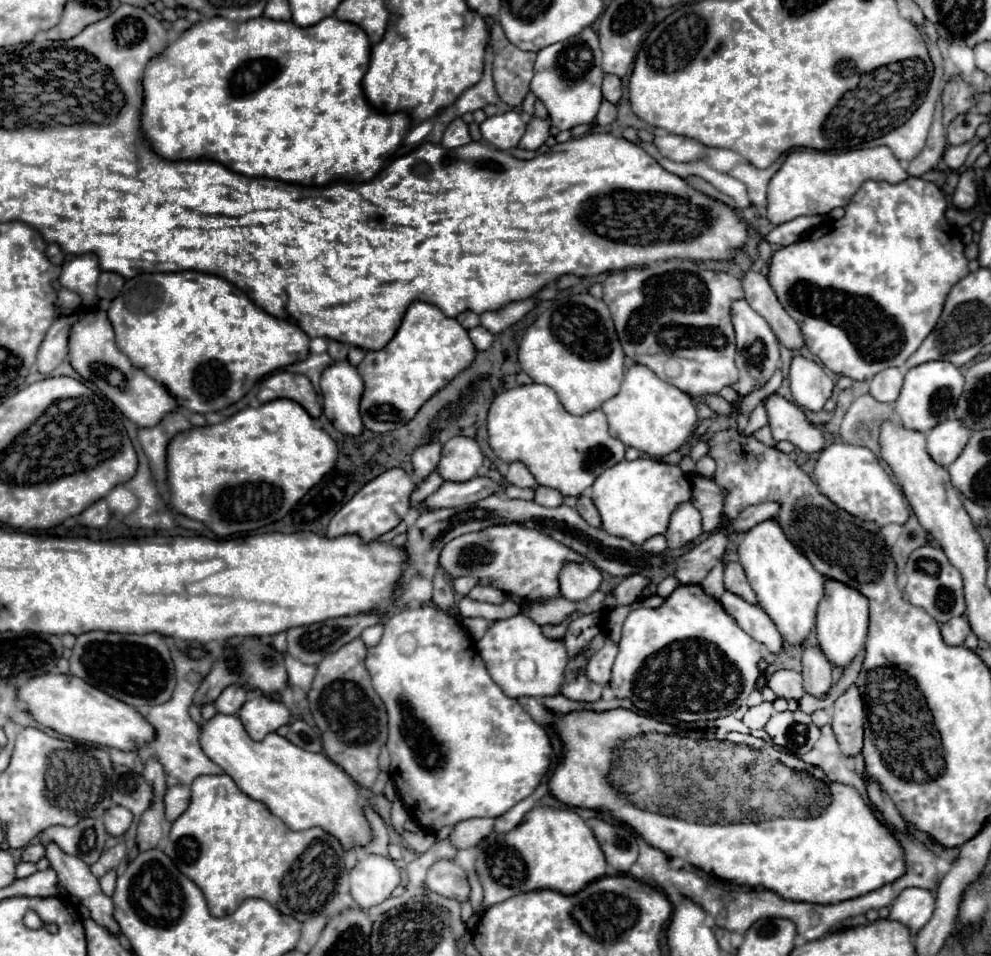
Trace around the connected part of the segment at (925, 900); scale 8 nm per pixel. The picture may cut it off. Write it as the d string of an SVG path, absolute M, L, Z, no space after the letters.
M905 888L901 896L891 906L891 918L911 928L911 934L917 934L931 918L935 908L935 898L925 888Z

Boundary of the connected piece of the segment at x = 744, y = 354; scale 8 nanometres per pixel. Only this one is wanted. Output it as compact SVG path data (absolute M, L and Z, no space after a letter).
M745 300L733 302L731 316L733 316L733 326L735 326L735 336L737 336L735 364L737 364L737 370L739 370L739 380L735 384L735 390L741 396L747 396L747 394L763 388L771 380L773 372L781 366L779 342L777 342L773 330L769 328L769 324Z

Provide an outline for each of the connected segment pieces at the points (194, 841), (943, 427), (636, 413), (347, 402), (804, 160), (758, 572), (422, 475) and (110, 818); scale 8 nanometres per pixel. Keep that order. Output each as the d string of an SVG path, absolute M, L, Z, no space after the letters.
M219 774L219 776L199 776L197 780L193 780L189 808L173 822L169 840L163 850L167 856L175 860L177 868L201 888L209 912L213 916L233 914L239 908L239 904L247 898L263 898L269 904L277 906L281 912L295 914L281 896L281 880L285 872L291 868L291 864L315 840L327 840L327 834L321 828L309 828L303 832L289 830L283 824L283 820L273 816L263 802L245 796L227 774Z
M957 418L945 420L927 432L927 452L937 464L949 466L963 452L969 436L971 432Z
M643 364L627 368L619 394L605 400L601 410L607 416L611 436L617 436L625 446L633 446L651 458L663 458L679 450L693 434L697 422L693 398L657 378L655 372Z
M335 362L321 374L323 412L335 430L347 436L357 436L357 432L365 430L359 414L361 392L361 376L349 362Z
M887 146L862 147L847 152L821 150L793 150L769 182L767 190L767 218L779 226L797 216L829 214L837 206L847 206L857 188L865 180L885 180L899 184L907 180L907 170L899 164Z
M769 518L745 532L739 544L739 564L757 594L759 606L769 614L783 638L789 644L803 642L815 624L817 604L823 598L825 576L821 576L821 572L805 560L805 554L787 540L775 518Z
M425 444L413 454L413 468L419 480L429 478L437 470L437 460L441 460L441 444Z
M113 806L105 812L103 816L103 822L105 822L105 828L111 836L123 836L129 828L129 824L133 822L133 814L127 810L127 808L121 808L121 806Z

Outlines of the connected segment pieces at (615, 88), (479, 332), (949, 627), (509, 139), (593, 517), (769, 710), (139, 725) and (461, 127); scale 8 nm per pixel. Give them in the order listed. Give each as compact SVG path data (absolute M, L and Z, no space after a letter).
M605 74L603 78L603 98L617 104L621 98L621 78L613 74Z
M483 326L471 328L469 330L469 338L473 340L473 344L475 344L477 350L489 350L491 344L493 344L493 340L495 340L495 336L487 328L483 328Z
M955 616L953 620L947 620L945 624L941 624L943 640L947 644L953 644L953 646L961 646L969 632L971 632L971 626L969 626L965 616Z
M515 110L491 116L481 124L481 136L497 150L515 148L523 134L525 134L525 122L521 114Z
M579 496L577 500L577 512L595 528L601 528L601 516L593 504L593 500L589 496Z
M763 702L761 706L753 706L747 710L747 714L743 716L743 722L751 728L751 730L759 730L765 728L767 720L773 716L773 704L771 702Z
M71 674L35 676L17 688L17 700L27 706L35 722L79 742L95 742L119 750L133 750L149 742L155 734L151 724L133 706L115 700L113 696L93 688L91 684L85 684L85 680Z
M455 118L447 126L447 130L443 134L443 140L441 140L441 144L445 148L457 148L457 146L465 146L469 142L471 142L471 136L469 136L469 130L467 130L467 124L461 118Z

